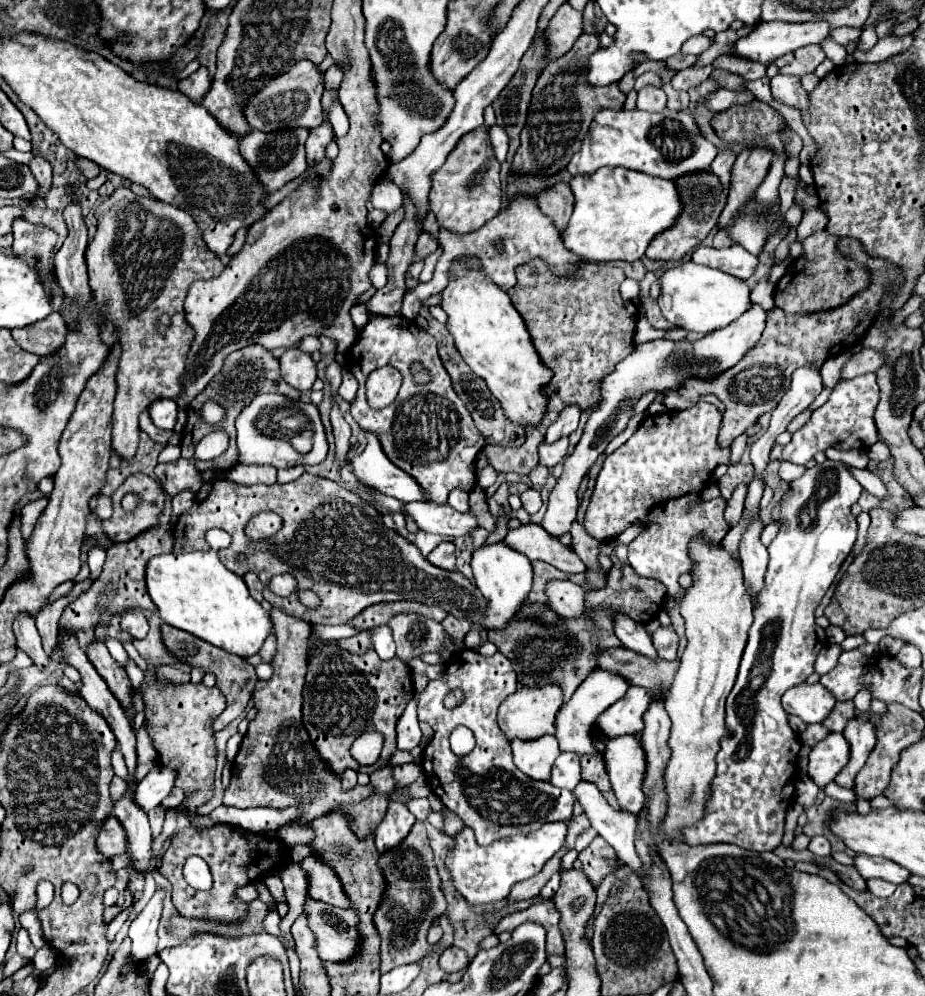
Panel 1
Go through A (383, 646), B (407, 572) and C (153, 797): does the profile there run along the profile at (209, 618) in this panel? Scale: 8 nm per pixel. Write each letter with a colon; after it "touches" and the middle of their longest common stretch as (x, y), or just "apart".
A: apart
B: touches (227, 567)
C: apart

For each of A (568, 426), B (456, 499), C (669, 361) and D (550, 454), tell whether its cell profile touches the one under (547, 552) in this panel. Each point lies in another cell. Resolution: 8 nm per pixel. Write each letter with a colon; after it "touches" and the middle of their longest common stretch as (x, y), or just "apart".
A: apart
B: apart
C: touches (548, 532)
D: apart

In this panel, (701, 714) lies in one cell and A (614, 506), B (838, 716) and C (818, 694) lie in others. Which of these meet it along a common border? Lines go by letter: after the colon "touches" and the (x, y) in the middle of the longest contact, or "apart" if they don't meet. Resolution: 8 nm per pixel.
A: touches (689, 543)
B: apart
C: apart

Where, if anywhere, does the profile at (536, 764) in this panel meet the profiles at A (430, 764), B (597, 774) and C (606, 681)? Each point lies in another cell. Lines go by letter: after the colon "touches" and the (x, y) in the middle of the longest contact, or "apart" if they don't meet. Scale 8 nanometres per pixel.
A: touches (520, 769)
B: apart
C: touches (557, 742)

